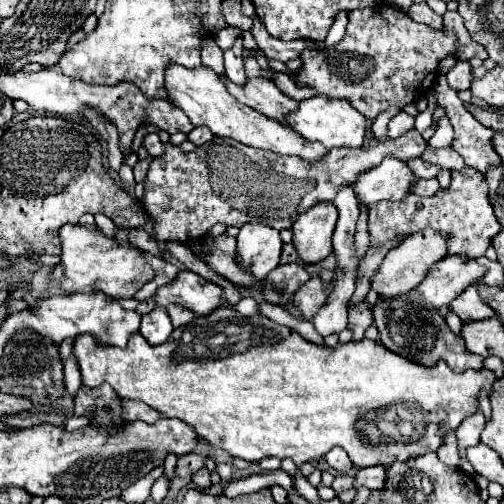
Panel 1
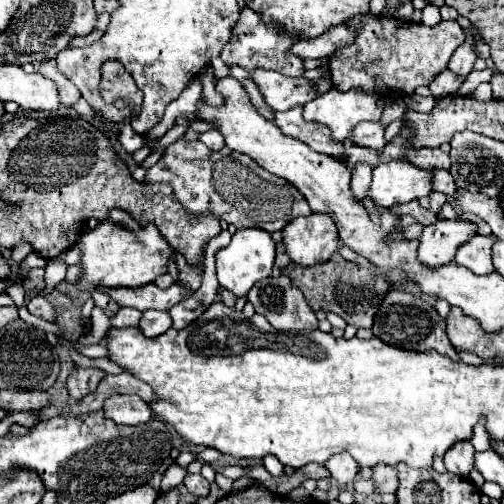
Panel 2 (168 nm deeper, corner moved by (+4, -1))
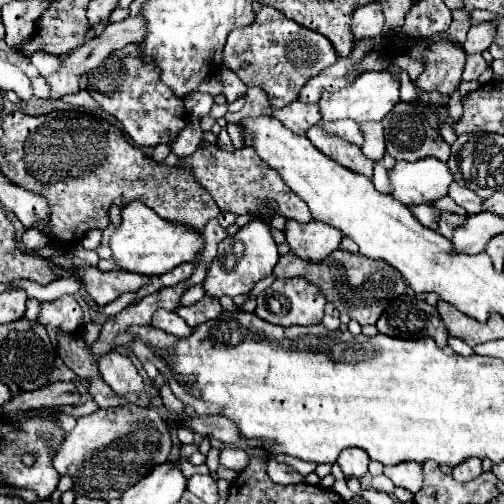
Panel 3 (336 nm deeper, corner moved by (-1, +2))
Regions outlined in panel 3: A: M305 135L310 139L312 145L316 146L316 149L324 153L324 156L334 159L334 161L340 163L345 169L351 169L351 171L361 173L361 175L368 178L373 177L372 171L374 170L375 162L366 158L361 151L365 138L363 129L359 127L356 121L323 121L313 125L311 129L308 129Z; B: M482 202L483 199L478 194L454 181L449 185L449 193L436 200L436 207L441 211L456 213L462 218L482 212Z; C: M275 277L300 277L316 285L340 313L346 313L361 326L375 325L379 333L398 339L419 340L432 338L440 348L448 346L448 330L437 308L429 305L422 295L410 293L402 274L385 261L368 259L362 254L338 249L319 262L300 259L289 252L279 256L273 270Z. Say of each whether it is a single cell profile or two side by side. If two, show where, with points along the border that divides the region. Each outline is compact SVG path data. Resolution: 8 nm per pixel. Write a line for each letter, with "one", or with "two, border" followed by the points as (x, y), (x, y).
A: two, border (320, 124), (345, 140), (361, 147)
B: two, border (447, 195), (458, 204), (469, 214)
C: two, border (408, 291), (396, 297), (382, 311), (375, 324)

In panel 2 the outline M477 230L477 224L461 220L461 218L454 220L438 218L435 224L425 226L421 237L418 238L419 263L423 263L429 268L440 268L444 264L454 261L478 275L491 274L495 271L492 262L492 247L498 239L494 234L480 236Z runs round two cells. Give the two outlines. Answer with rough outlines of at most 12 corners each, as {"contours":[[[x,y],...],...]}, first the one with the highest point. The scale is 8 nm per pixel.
{"contours":[[[440,219],[418,238],[419,263],[440,268],[478,234],[467,220]],[[472,236],[454,262],[478,275],[495,271],[492,247],[498,240]]]}

